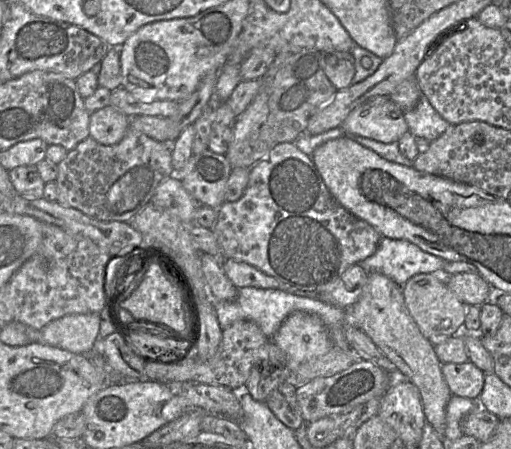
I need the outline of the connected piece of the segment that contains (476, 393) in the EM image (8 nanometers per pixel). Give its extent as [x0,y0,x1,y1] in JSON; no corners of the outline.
[441,362,485,400]

